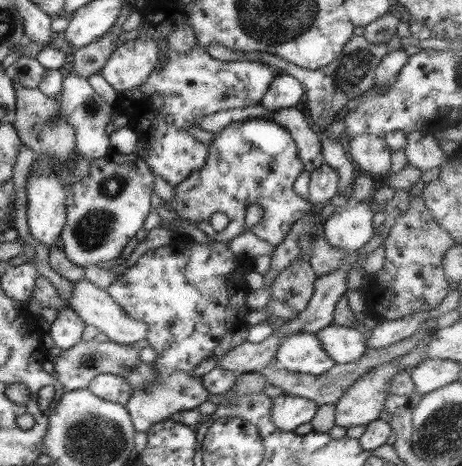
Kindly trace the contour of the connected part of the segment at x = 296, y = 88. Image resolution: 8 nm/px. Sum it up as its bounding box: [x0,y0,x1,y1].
[259,73,304,111]

